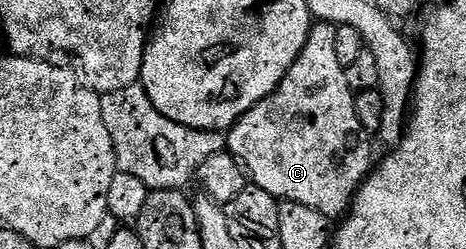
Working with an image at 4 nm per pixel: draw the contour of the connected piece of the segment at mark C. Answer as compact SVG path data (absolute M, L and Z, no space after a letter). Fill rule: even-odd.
M320 22L314 23L309 29L309 37L303 46L303 50L299 54L299 58L295 58L291 70L287 70L287 74L283 78L283 82L279 82L279 86L270 96L263 98L251 110L247 110L247 114L243 114L237 120L236 124L228 129L227 132L227 151L241 163L242 168L244 168L247 173L248 179L252 181L256 187L267 190L267 194L271 194L278 202L282 200L299 202L305 206L311 206L313 210L319 210L319 214L330 218L341 218L348 213L349 205L353 202L353 197L356 196L359 189L361 189L361 184L375 164L375 159L373 160L373 144L369 141L372 140L371 133L364 128L355 112L355 102L353 100L355 93L353 89L349 87L349 83L345 77L345 67L339 62L338 56L335 55L336 33L337 28L334 27L334 25Z

